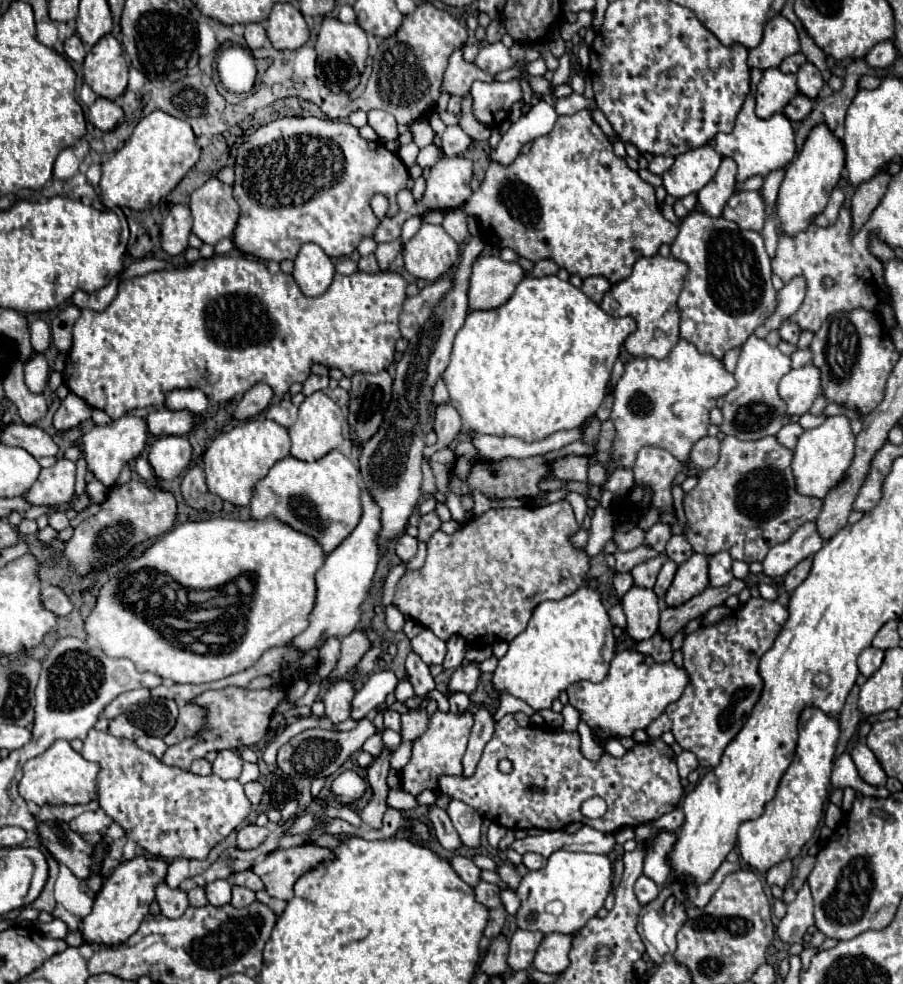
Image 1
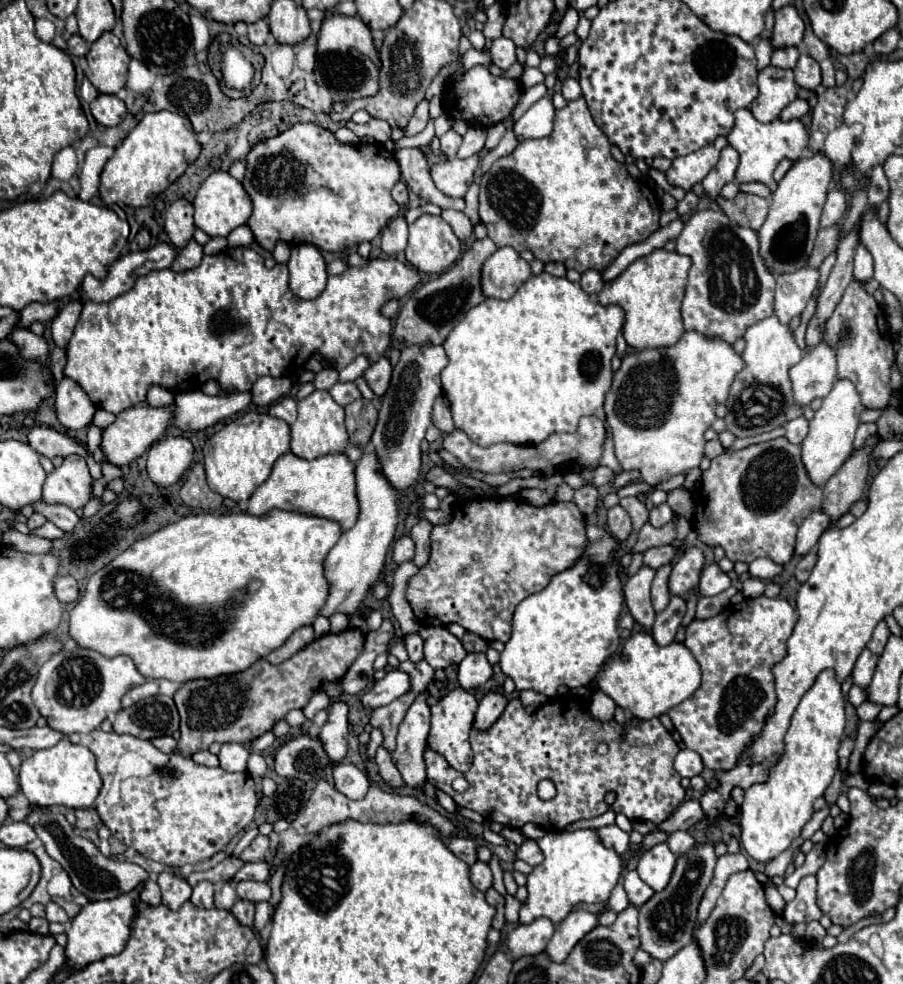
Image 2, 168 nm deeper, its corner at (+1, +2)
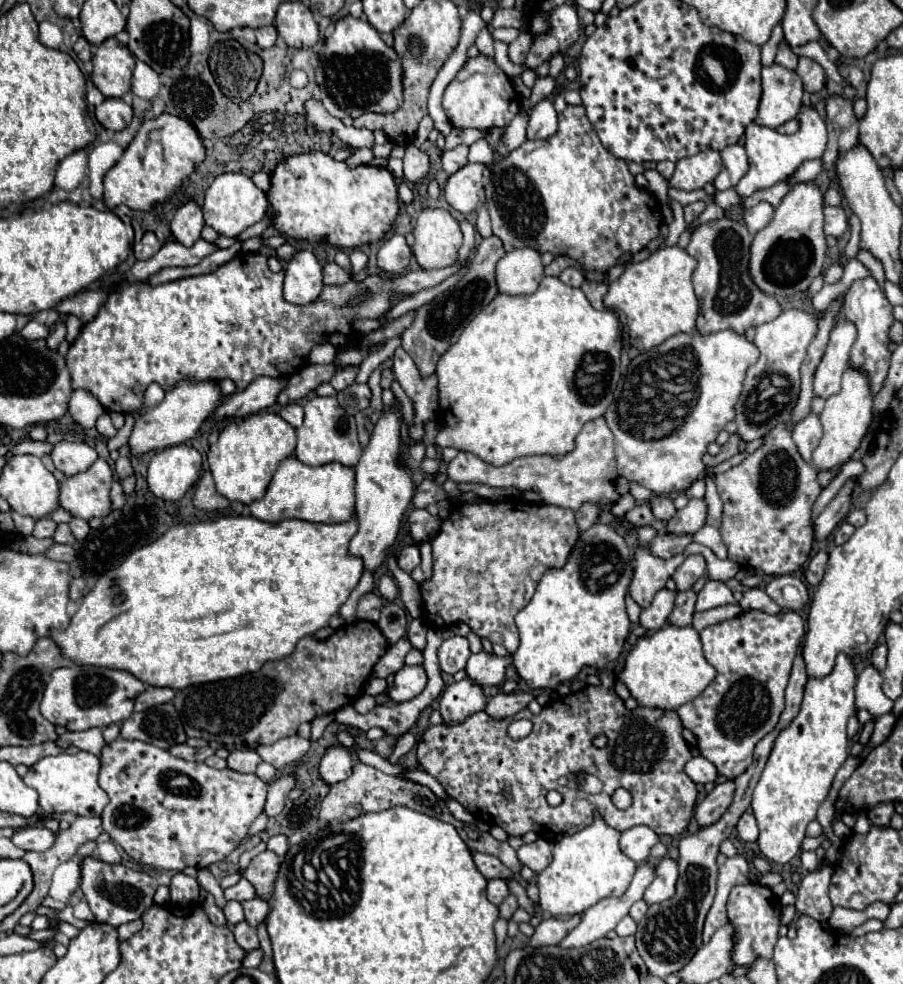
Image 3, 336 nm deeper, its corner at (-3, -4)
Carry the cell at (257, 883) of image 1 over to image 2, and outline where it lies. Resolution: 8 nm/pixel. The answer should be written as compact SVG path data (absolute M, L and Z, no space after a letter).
M241 880L235 884L237 888L237 896L243 900L251 900L251 902L261 902L261 900L269 900L271 898L271 888L267 882L257 882L257 880Z

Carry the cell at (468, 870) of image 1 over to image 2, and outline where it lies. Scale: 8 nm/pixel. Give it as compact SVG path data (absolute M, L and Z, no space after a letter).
M475 862L471 868L469 868L469 876L471 876L471 882L477 890L485 892L489 886L491 886L491 870L485 862Z

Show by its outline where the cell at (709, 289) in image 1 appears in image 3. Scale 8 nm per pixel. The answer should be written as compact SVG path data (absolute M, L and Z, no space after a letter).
M731 218L711 220L697 226L691 234L687 252L697 260L693 288L701 302L701 312L697 318L697 330L701 334L719 332L725 328L733 328L735 332L745 334L747 328L771 322L781 314L781 304L773 296L761 292L749 276L749 246L751 234L747 232L747 226Z

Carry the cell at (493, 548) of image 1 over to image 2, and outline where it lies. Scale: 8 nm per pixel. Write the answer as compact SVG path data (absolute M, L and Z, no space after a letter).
M473 498L467 504L459 502L453 508L453 518L447 526L433 526L431 558L409 580L405 598L421 626L449 626L457 622L467 632L473 632L487 642L507 642L517 604L525 596L541 592L557 572L571 568L583 556L585 544L585 516L575 502L551 502L541 508L523 500L501 498Z

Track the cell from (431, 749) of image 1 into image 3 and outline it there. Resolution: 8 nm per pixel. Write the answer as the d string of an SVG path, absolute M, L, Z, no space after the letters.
M467 676L461 682L447 686L439 700L439 712L445 724L463 722L467 716L485 710L485 706L487 698L483 694L483 688Z

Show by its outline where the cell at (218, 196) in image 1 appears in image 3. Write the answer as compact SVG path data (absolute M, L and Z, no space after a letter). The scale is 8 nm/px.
M221 174L213 180L213 184L205 192L203 216L205 224L213 226L221 236L239 236L245 228L259 222L269 210L269 200L263 190L259 190L253 180L245 174Z

